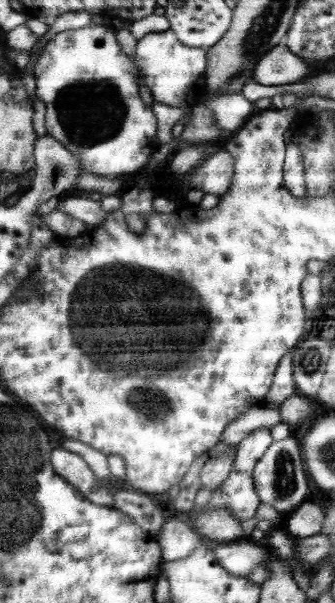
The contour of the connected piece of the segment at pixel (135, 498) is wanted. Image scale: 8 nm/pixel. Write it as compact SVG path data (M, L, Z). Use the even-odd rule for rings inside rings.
M121 491L121 493L115 493L113 507L126 513L143 531L153 536L162 527L161 510L153 504L147 495L143 495L143 492Z

